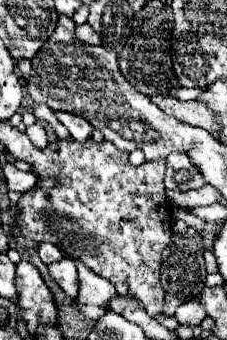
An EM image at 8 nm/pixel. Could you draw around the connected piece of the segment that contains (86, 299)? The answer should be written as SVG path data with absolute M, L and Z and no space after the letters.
M74 259L74 263L78 267L78 279L80 279L80 293L76 299L78 309L84 313L86 319L96 323L108 311L110 301L118 297L118 293L106 279L90 271L84 263L80 263L78 259Z

